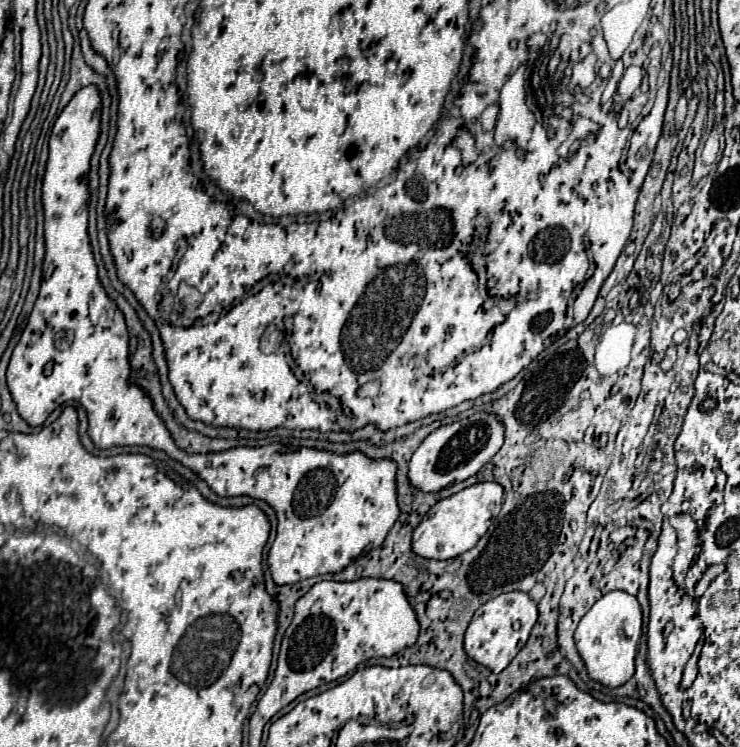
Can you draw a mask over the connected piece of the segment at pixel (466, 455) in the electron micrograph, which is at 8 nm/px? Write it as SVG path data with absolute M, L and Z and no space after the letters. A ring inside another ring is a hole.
M476 412L464 422L466 424L454 422L448 426L440 426L420 444L420 448L414 452L410 460L410 470L408 470L410 486L422 492L440 492L442 488L448 488L456 482L462 482L478 474L478 470L494 458L494 454L504 444L502 422L494 414L486 412Z

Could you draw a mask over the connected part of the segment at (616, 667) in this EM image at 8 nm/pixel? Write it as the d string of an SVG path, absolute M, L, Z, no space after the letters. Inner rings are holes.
M628 592L604 594L578 624L578 652L586 664L588 676L608 688L618 688L634 676L634 658L642 634L642 610L634 596Z

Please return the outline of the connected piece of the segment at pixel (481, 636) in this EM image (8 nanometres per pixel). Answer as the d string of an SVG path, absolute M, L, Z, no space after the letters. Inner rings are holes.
M506 592L496 596L494 600L486 602L484 606L480 606L466 630L466 640L464 640L464 650L466 654L476 660L478 664L490 668L492 672L502 672L512 658L524 648L530 630L534 626L538 618L538 610L536 604L530 600L530 596L526 592ZM520 620L522 628L518 632L512 630L512 622Z

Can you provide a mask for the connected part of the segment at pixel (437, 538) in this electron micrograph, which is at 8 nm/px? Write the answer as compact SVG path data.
M478 482L462 492L440 500L414 530L412 550L420 558L428 560L452 560L462 552L474 548L478 540L486 534L492 520L500 514L504 500L504 488L496 482Z

